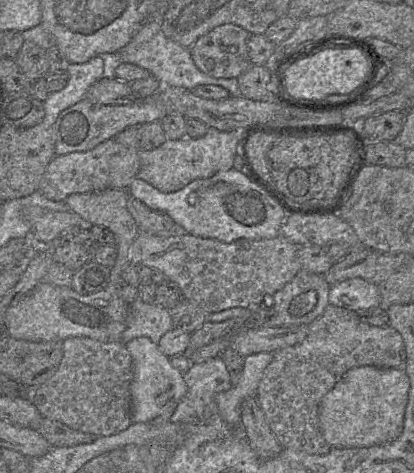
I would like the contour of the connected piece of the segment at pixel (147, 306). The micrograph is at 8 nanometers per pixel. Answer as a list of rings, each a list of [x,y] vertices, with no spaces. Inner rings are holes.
[[[139,297],[129,304],[126,329],[121,341],[126,345],[137,337],[148,337],[154,343],[173,328],[172,316],[168,309],[156,303],[145,303]]]

